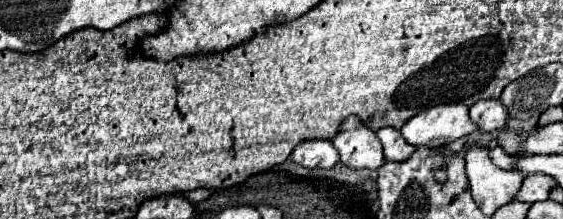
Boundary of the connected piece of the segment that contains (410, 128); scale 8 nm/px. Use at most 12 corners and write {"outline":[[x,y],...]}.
{"outline":[[440,104],[402,128],[412,146],[438,148],[478,126],[464,104]]}

